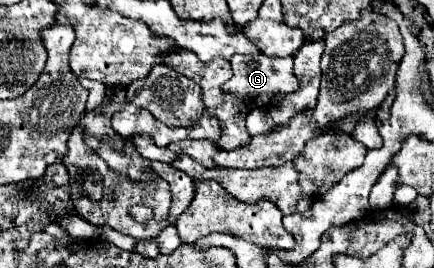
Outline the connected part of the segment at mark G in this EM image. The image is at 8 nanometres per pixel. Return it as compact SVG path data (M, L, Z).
M235 54L231 58L231 66L233 66L233 78L225 84L225 90L241 94L249 108L267 106L277 94L289 94L299 88L299 80L293 74L293 56L275 58L261 54L261 58L249 58L243 54Z

